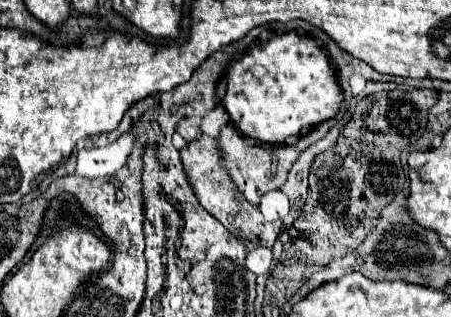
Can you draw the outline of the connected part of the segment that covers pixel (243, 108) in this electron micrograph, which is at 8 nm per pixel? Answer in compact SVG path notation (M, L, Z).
M296 31L252 47L226 67L226 95L222 97L222 105L224 109L228 105L230 121L242 135L262 143L280 145L286 137L310 133L318 123L338 113L340 101L342 91L326 51L314 39L300 37Z

